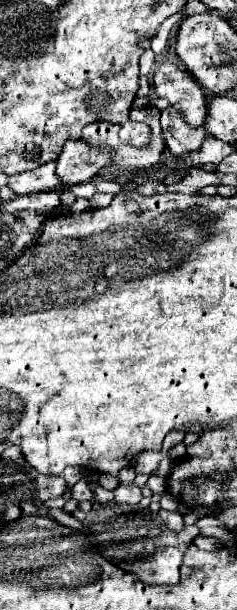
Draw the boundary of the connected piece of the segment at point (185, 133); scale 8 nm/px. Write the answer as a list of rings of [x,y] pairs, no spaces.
[[[172,106],[162,110],[162,128],[164,128],[166,148],[174,156],[186,154],[188,150],[198,150],[206,138],[206,130],[202,126],[196,128],[188,124],[184,116]]]

